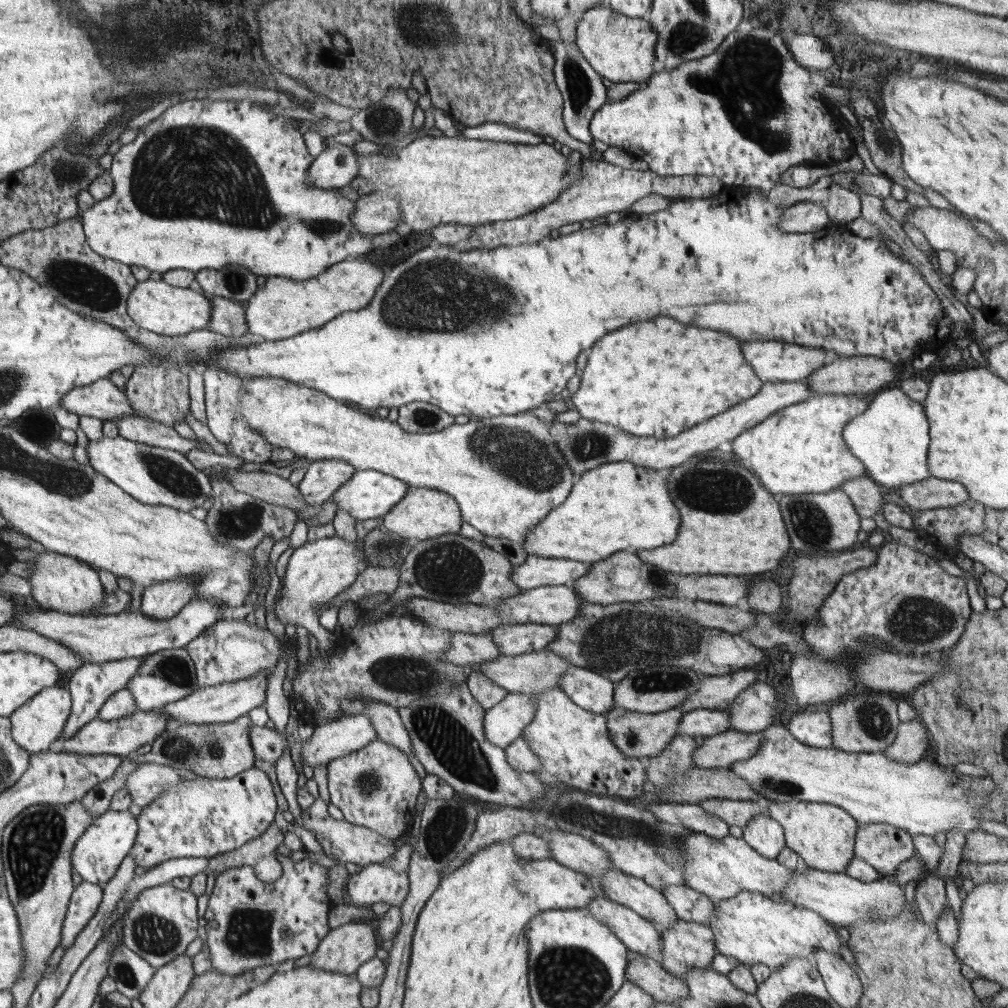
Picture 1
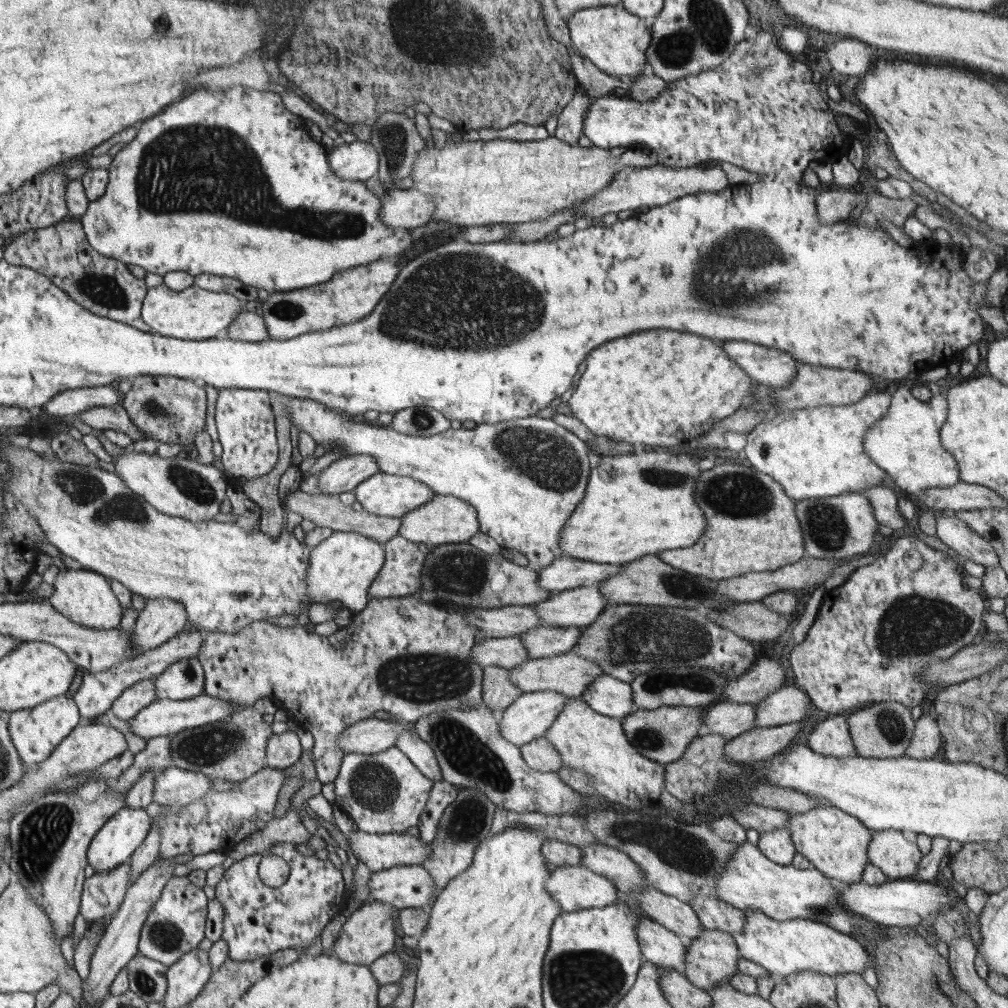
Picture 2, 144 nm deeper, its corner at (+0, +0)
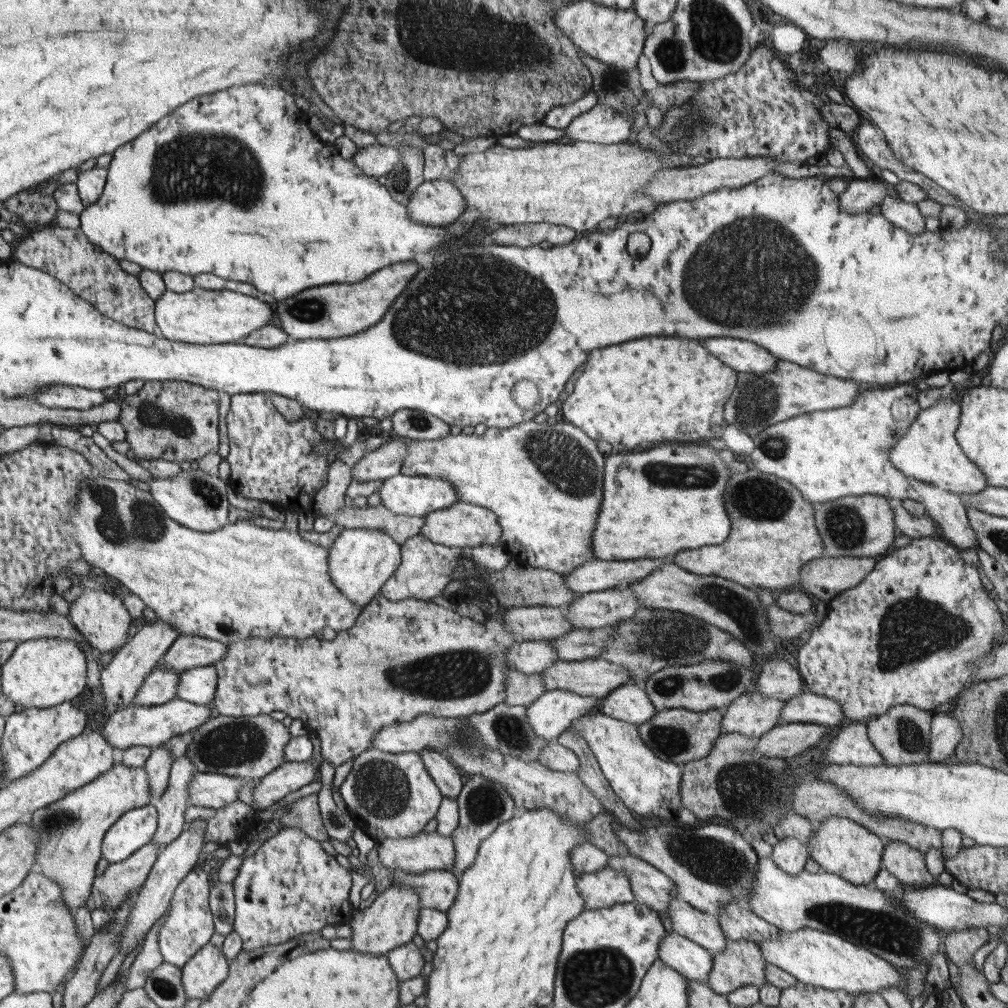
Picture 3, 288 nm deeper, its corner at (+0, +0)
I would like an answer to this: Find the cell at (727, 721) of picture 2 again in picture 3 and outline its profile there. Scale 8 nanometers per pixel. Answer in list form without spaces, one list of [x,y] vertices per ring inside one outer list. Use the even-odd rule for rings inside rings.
[[[745,692],[731,706],[723,708],[721,734],[739,734],[759,740],[765,732],[781,724],[781,710],[785,700],[767,698],[757,692]]]

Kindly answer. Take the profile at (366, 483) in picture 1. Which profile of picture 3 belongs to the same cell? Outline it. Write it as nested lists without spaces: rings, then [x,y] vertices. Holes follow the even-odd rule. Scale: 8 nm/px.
[[[397,474],[383,480],[383,486],[375,492],[381,498],[381,508],[395,512],[399,516],[417,516],[425,518],[431,512],[447,510],[459,500],[455,488],[441,478],[409,478]]]

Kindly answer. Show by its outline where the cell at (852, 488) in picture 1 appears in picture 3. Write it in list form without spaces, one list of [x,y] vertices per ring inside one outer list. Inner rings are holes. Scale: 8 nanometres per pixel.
[[[889,500],[889,506],[893,506],[893,524],[897,530],[901,530],[903,536],[915,540],[915,538],[935,538],[937,534],[937,526],[931,518],[927,518],[925,514],[921,518],[911,516],[901,502],[897,500]]]

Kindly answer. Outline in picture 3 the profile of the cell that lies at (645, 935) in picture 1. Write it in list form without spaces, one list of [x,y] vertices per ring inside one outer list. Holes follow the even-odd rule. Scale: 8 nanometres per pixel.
[[[665,932],[665,938],[659,940],[657,958],[689,982],[705,984],[707,974],[711,972],[711,952],[677,934]]]

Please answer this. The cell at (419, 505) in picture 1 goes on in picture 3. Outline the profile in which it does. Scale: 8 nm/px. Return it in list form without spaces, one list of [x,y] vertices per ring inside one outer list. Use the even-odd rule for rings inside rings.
[[[457,502],[455,506],[449,506],[447,510],[437,510],[427,514],[425,524],[419,532],[419,536],[427,538],[433,544],[443,544],[449,548],[473,548],[473,546],[501,546],[499,542],[499,524],[497,524],[497,514],[481,508],[481,506],[471,506]]]

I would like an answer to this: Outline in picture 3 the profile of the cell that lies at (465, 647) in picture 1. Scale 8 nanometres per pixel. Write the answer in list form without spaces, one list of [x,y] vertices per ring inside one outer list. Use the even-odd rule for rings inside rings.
[[[515,642],[505,652],[509,668],[523,674],[539,674],[559,662],[559,654],[549,642]]]

